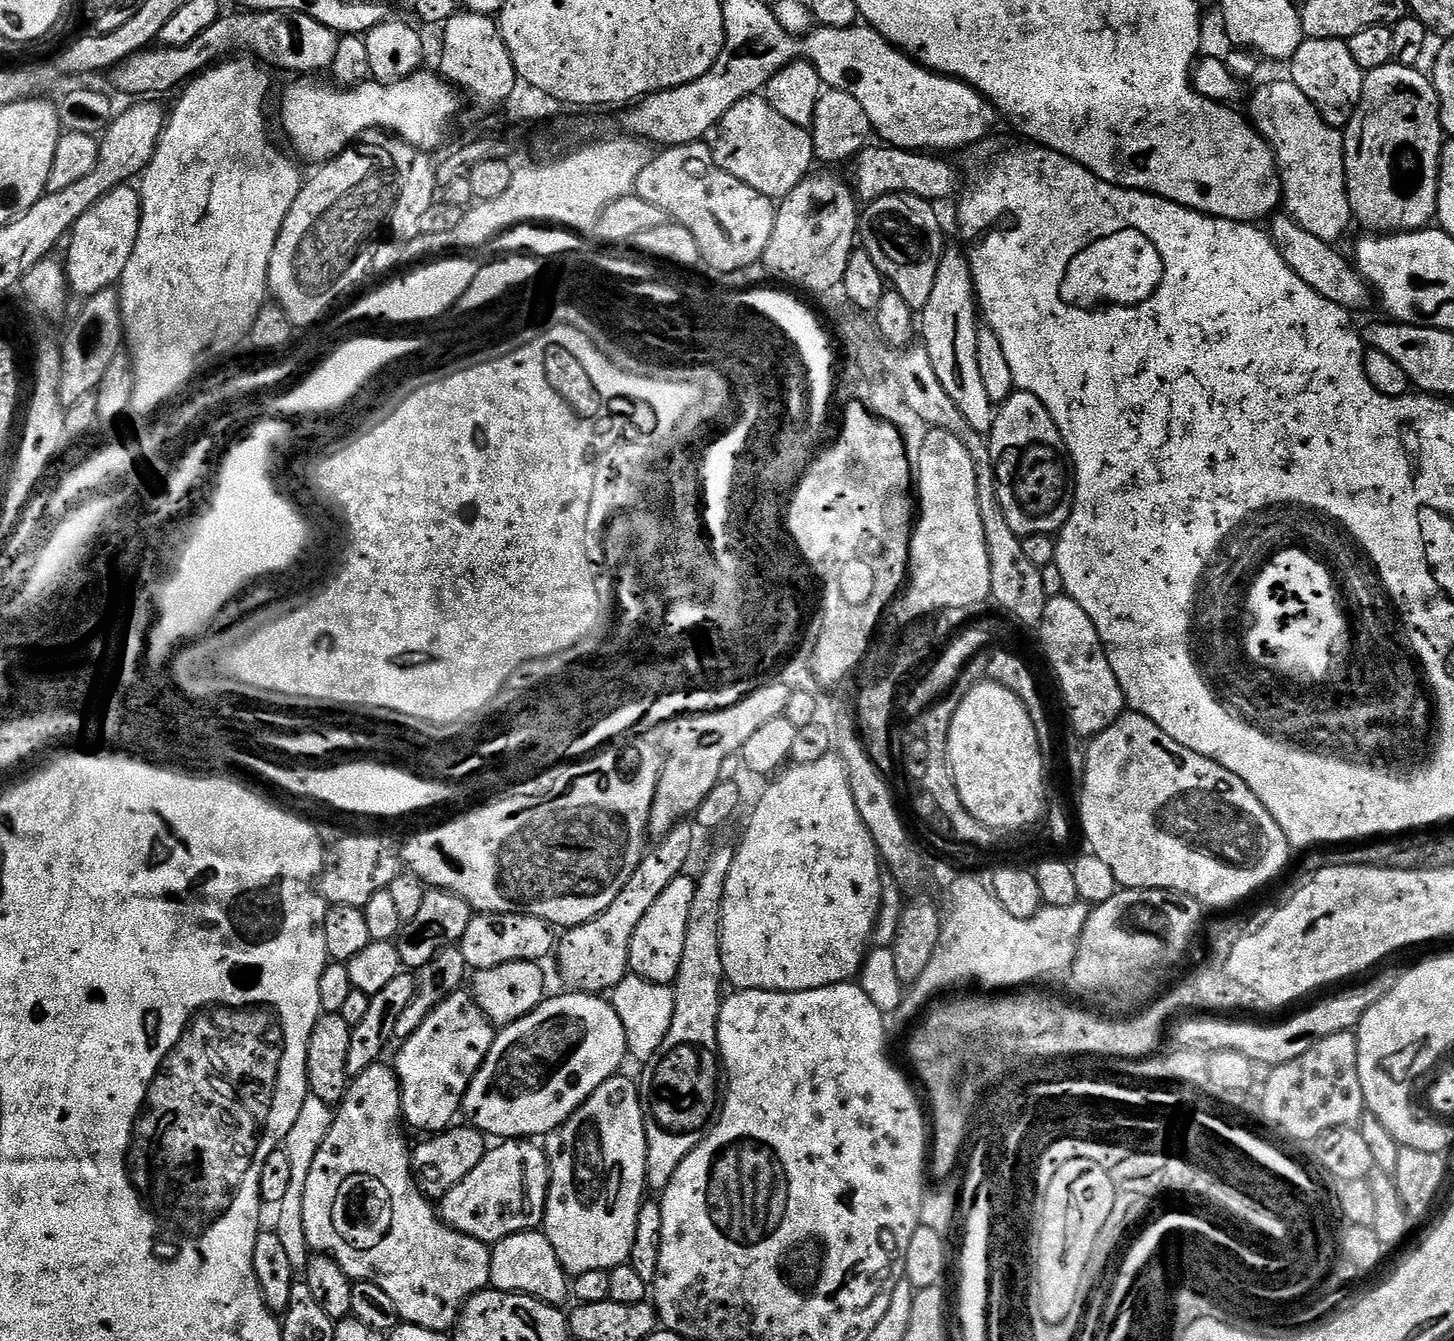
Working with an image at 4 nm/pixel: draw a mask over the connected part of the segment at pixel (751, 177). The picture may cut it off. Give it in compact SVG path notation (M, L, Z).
M760 94L742 98L738 106L731 108L717 122L710 147L714 162L718 162L726 174L734 174L738 182L754 186L758 194L766 194L773 202L783 200L794 186L810 175L816 155L811 131L782 118L782 114L778 114L778 110L774 110L774 106Z

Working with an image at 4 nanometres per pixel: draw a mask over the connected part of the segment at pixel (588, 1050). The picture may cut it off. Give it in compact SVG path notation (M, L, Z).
M568 990L565 996L549 995L533 1012L497 1031L490 1054L486 1054L464 1095L463 1119L468 1119L465 1121L485 1137L500 1136L496 1138L501 1141L547 1137L549 1132L566 1123L602 1082L617 1075L628 1059L622 1020L603 995L579 990Z

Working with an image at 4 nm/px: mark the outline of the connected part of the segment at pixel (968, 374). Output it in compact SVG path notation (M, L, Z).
M945 247L938 262L934 290L918 316L918 332L921 337L924 335L922 346L926 354L930 354L930 366L934 366L934 374L938 374L938 382L942 382L942 390L946 390L954 406L962 410L962 418L966 418L978 434L987 437L996 414L978 375L978 301L972 281L972 265L965 249L963 252L960 248Z

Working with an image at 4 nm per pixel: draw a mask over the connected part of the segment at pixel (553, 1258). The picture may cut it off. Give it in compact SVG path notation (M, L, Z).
M533 1230L530 1232L519 1232L513 1236L506 1237L505 1240L499 1240L497 1244L491 1245L492 1257L490 1258L490 1278L492 1279L491 1287L498 1292L513 1292L515 1296L533 1296L535 1300L541 1300L544 1304L550 1304L553 1306L563 1305L563 1300L566 1301L570 1296L570 1276L569 1273L565 1272L562 1262L558 1262L558 1254L554 1254L554 1246L550 1246L547 1236L544 1235L543 1231Z

